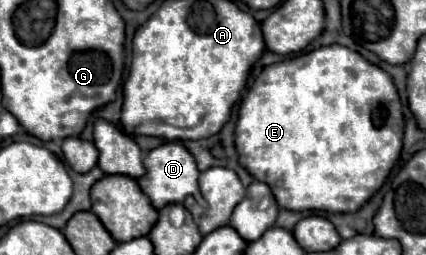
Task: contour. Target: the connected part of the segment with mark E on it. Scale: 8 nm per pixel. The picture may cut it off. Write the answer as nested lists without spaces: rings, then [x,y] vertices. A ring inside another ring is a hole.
[[[339,44],[267,66],[243,98],[235,126],[241,166],[271,188],[281,208],[297,212],[357,212],[383,186],[401,154],[401,140],[403,114],[391,76]]]

